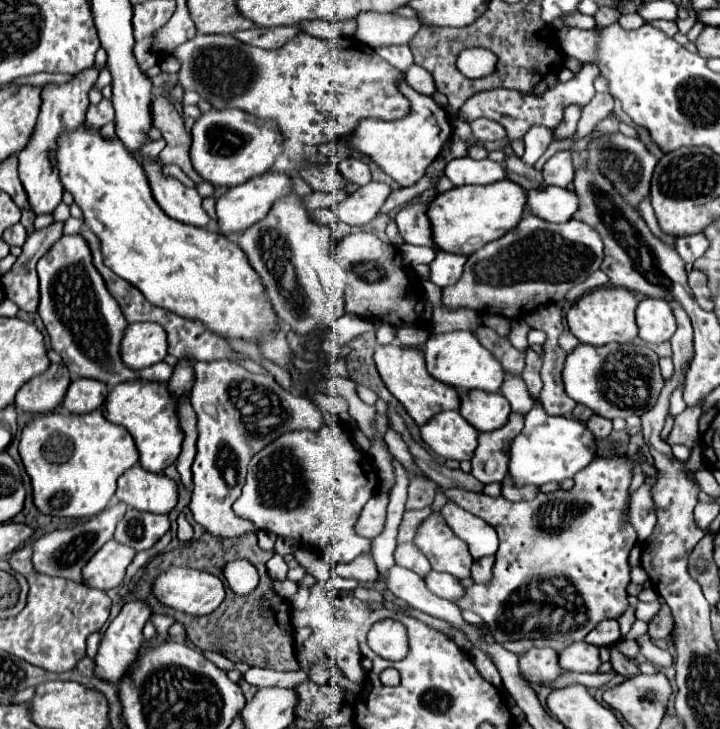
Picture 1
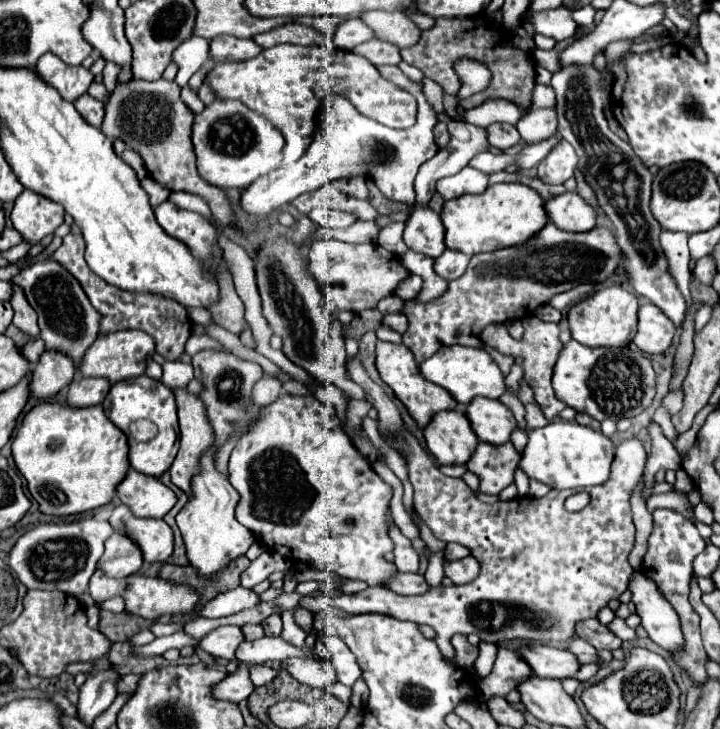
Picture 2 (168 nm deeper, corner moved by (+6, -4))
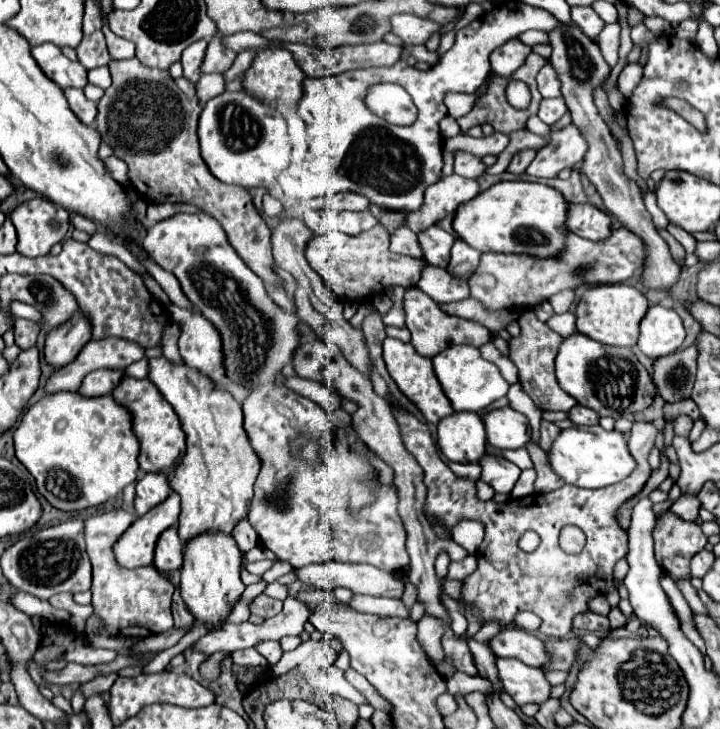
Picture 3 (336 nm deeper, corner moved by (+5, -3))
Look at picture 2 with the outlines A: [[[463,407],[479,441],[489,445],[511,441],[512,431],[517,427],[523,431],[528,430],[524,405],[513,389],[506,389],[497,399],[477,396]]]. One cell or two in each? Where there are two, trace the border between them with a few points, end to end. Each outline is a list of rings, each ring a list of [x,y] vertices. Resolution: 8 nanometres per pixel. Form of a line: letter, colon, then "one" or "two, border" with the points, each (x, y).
A: two, border (497, 399), (511, 411), (518, 426)

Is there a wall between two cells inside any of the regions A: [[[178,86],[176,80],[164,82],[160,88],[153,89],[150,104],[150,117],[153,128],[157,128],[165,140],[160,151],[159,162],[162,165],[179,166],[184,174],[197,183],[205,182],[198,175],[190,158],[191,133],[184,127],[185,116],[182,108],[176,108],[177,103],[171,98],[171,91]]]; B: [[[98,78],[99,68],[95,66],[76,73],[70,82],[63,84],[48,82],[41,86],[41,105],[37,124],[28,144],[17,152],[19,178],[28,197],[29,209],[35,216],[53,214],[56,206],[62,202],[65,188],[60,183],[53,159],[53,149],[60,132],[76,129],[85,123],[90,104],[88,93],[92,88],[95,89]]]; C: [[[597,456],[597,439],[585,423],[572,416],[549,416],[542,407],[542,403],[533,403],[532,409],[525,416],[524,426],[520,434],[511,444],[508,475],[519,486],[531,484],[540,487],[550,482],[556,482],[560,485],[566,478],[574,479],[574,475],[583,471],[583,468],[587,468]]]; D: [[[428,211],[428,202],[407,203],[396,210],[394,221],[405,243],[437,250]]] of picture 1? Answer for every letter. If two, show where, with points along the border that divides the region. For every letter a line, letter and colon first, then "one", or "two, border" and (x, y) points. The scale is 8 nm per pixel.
A: one
B: one
C: one
D: one

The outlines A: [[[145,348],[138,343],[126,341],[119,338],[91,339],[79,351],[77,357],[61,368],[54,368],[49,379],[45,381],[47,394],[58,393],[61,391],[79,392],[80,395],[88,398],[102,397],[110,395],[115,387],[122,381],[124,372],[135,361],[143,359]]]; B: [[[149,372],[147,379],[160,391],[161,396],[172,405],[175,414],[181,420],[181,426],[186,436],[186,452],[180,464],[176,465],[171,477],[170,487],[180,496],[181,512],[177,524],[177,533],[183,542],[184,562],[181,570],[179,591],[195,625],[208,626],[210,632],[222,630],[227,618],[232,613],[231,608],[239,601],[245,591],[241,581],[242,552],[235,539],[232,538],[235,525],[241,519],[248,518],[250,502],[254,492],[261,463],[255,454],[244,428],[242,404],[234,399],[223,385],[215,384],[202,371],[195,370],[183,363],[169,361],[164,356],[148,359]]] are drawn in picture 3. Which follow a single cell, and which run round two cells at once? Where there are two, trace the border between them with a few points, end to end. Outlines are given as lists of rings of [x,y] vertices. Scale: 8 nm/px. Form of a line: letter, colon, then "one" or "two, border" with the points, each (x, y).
A: two, border (123, 372), (112, 368), (96, 368), (82, 380), (77, 389), (78, 391)
B: two, border (230, 536), (217, 531), (205, 532), (193, 537), (185, 546)

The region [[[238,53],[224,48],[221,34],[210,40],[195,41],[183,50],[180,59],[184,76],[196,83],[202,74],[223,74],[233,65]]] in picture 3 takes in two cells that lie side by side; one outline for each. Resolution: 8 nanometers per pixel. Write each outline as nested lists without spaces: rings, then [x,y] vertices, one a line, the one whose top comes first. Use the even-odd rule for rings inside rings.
[[[215,34],[208,40],[199,74],[223,74],[233,65],[238,53],[235,50],[224,48],[221,34]]]
[[[201,39],[200,41],[195,41],[195,43],[192,43],[192,45],[189,45],[189,47],[183,50],[180,62],[184,70],[184,76],[193,83],[196,83],[201,76],[199,74],[200,66],[207,47],[208,40]]]

